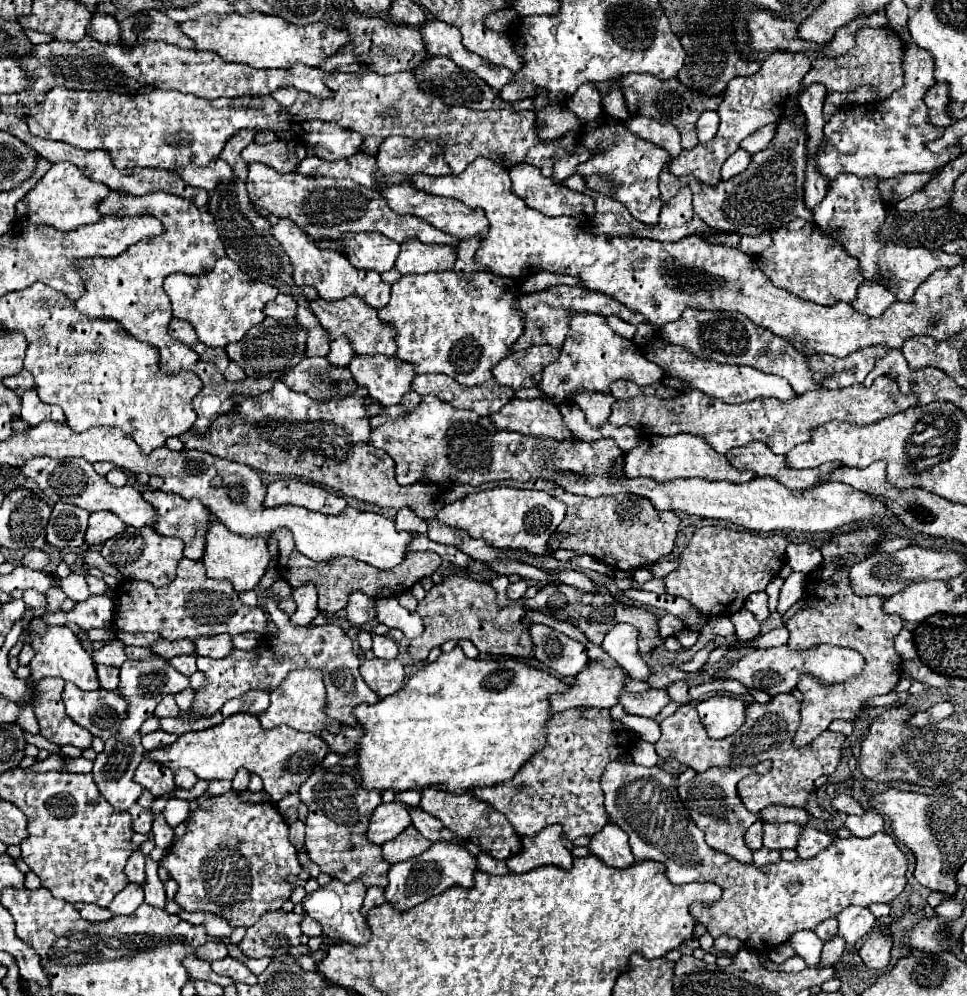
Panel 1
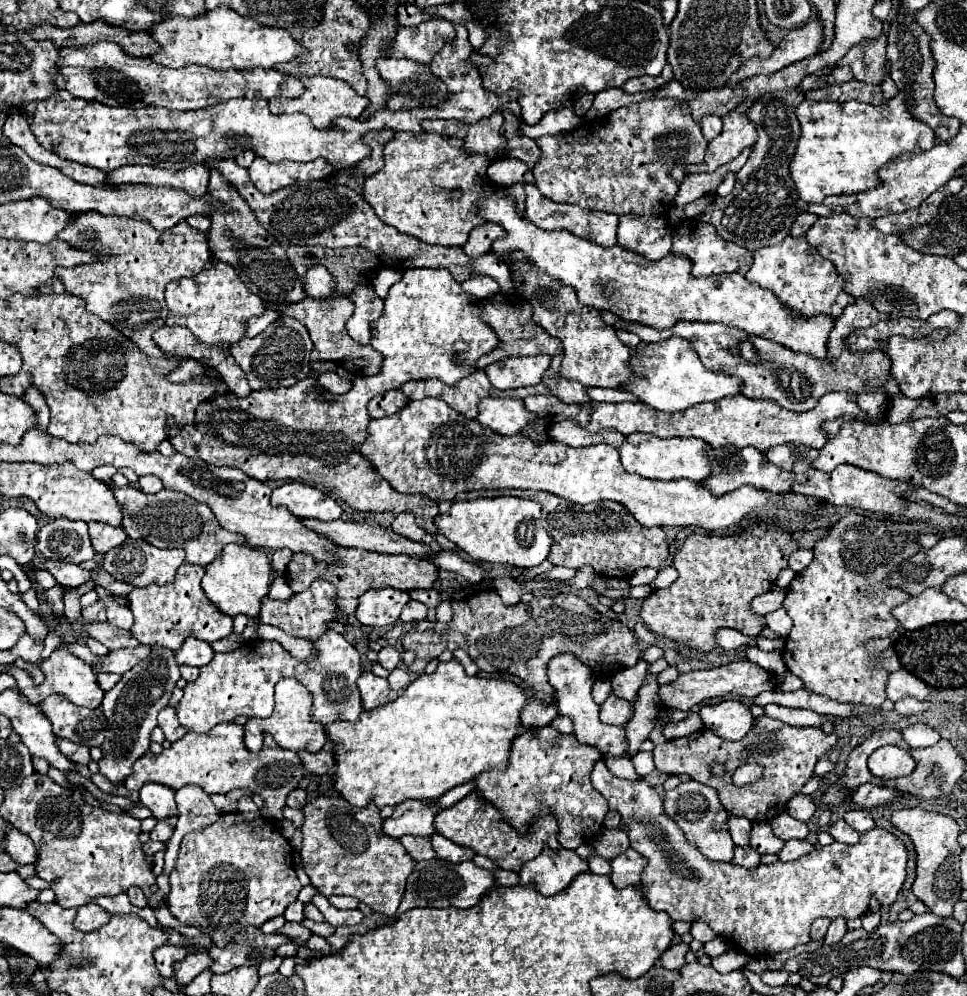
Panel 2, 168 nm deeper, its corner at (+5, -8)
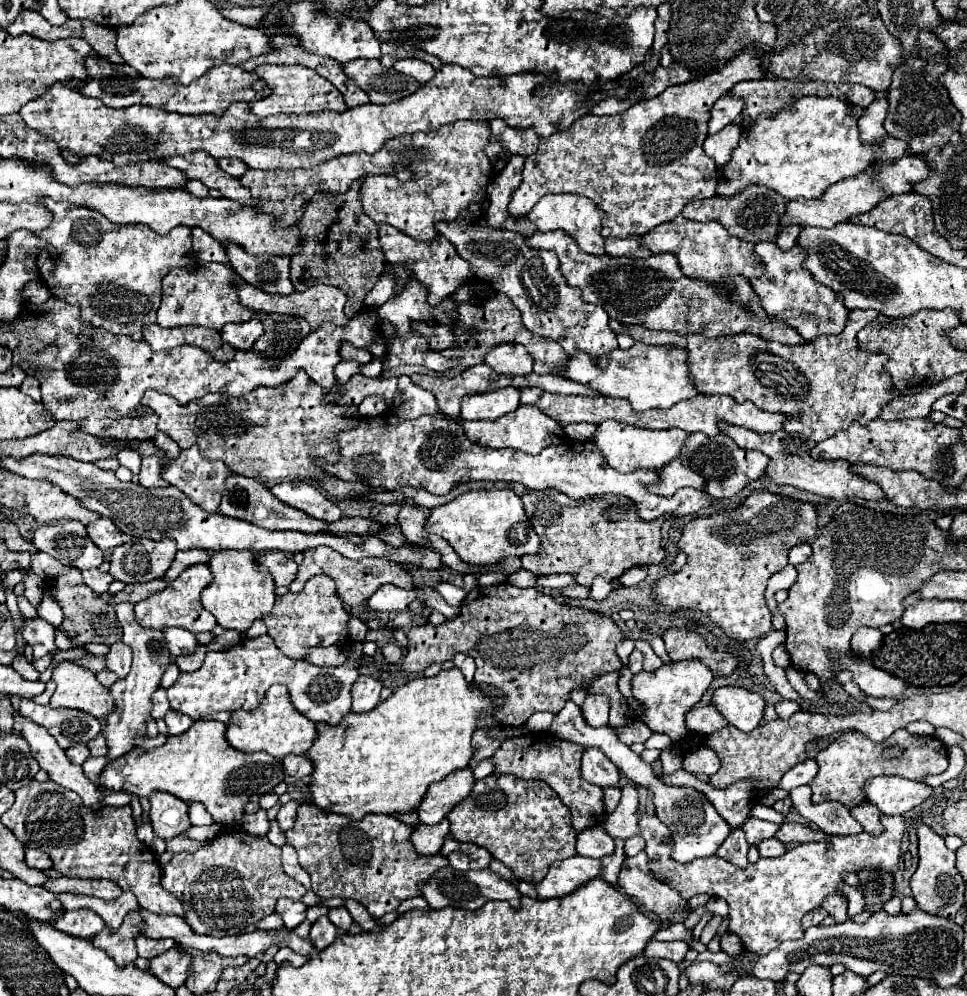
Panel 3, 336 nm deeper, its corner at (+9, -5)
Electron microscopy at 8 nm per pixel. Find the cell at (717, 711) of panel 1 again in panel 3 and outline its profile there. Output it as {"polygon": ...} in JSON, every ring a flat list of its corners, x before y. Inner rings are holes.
{"polygon":[[720,687,716,689,710,705,714,705,730,725,748,733,762,723,766,701,760,693,752,693,742,687]]}

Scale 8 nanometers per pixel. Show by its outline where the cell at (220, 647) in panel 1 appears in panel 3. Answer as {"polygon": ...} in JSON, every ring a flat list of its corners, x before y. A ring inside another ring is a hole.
{"polygon":[[168,627,164,631,164,641,166,641,166,647,170,651,172,657,178,657,178,655,188,655,196,649,198,641,196,641,196,635,192,635,190,631,184,631,184,629,172,629]]}

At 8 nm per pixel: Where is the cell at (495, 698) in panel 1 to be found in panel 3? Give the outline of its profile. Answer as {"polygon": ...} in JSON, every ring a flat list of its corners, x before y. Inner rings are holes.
{"polygon":[[454,667,450,671,440,671,436,677,422,677,406,683,386,701,380,701,368,713,348,713,338,725,318,723,318,739,304,753,312,765,312,803,328,813,346,815,350,819,364,819,368,813,388,813,400,815,416,811,424,799,428,787,452,771,464,769,474,753,472,733,480,717,492,713,496,707,490,697,480,689,474,689,464,681,464,675]]}

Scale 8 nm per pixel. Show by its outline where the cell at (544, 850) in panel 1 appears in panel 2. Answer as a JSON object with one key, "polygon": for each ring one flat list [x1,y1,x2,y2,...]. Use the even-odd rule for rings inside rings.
{"polygon":[[544,848,544,854,534,858,532,862,524,864,520,874,520,884,534,882,538,886,538,892,544,896,554,896,560,890,564,890,572,878,580,872,588,870,586,860,582,860,574,850,566,848]]}

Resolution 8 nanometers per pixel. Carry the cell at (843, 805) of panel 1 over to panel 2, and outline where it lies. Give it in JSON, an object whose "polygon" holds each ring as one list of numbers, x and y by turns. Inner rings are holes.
{"polygon":[[854,808,854,810,844,812,844,822,850,824,860,834,874,828,874,820,872,820,872,816,870,816,870,812,866,808]]}

